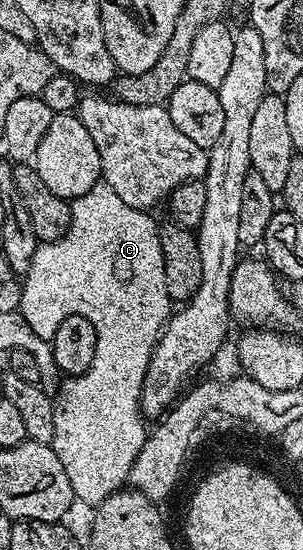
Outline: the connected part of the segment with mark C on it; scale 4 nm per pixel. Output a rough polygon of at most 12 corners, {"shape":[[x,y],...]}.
{"shape":[[108,184],[36,245],[20,312],[94,326],[52,448],[89,506],[144,445],[140,391],[174,301],[160,228]]}

